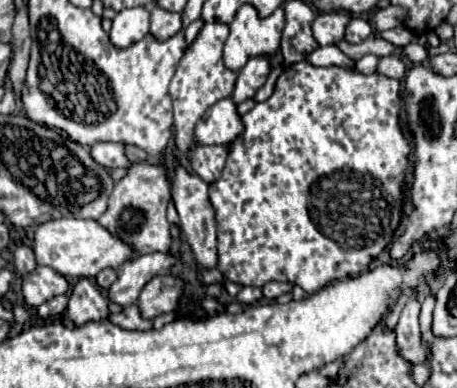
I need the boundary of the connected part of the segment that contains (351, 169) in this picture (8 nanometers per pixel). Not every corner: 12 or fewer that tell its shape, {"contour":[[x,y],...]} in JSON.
{"contour":[[287,66],[209,184],[229,282],[357,276],[403,220],[401,82]]}

